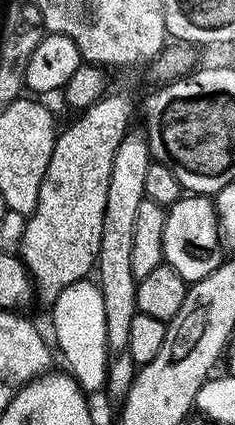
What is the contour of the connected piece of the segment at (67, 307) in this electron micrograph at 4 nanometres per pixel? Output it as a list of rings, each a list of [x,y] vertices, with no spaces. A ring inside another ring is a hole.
[[[90,279],[79,280],[65,290],[51,302],[51,324],[55,336],[54,343],[56,347],[61,348],[61,352],[69,364],[67,366],[70,375],[78,381],[79,387],[86,393],[92,394],[100,389],[102,391],[107,383],[107,339],[105,325],[105,302],[102,301],[101,292],[98,283]]]

